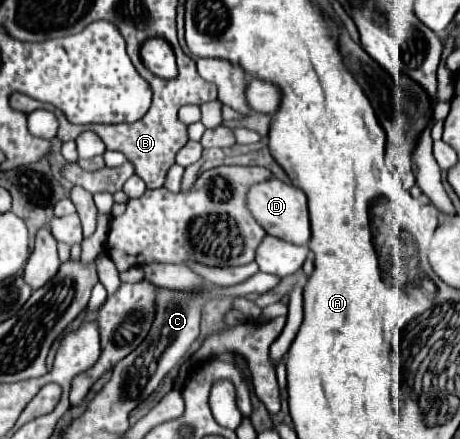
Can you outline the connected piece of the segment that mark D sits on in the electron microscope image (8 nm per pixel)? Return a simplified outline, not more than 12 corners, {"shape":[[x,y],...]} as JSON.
{"shape":[[270,178],[248,192],[260,226],[308,244],[310,218],[300,188]]}

